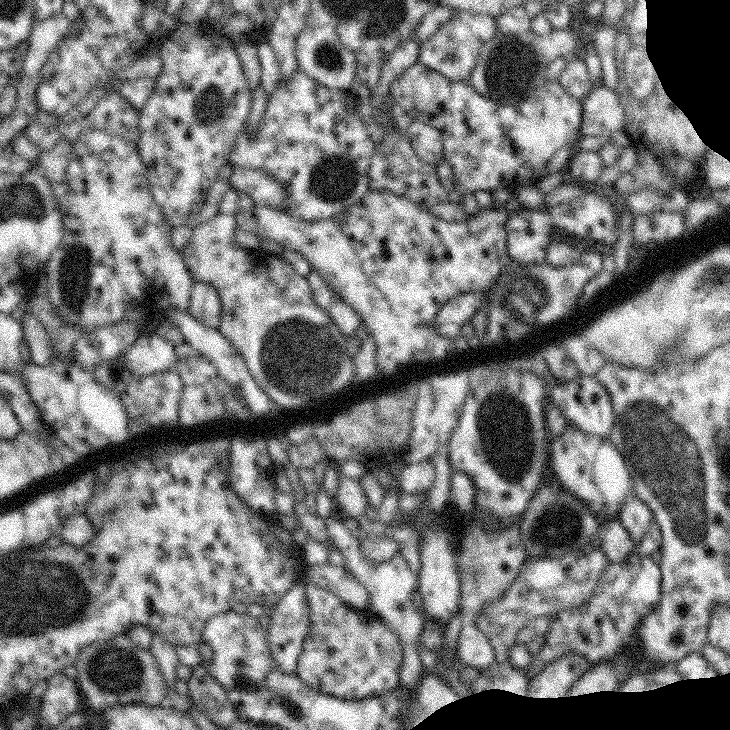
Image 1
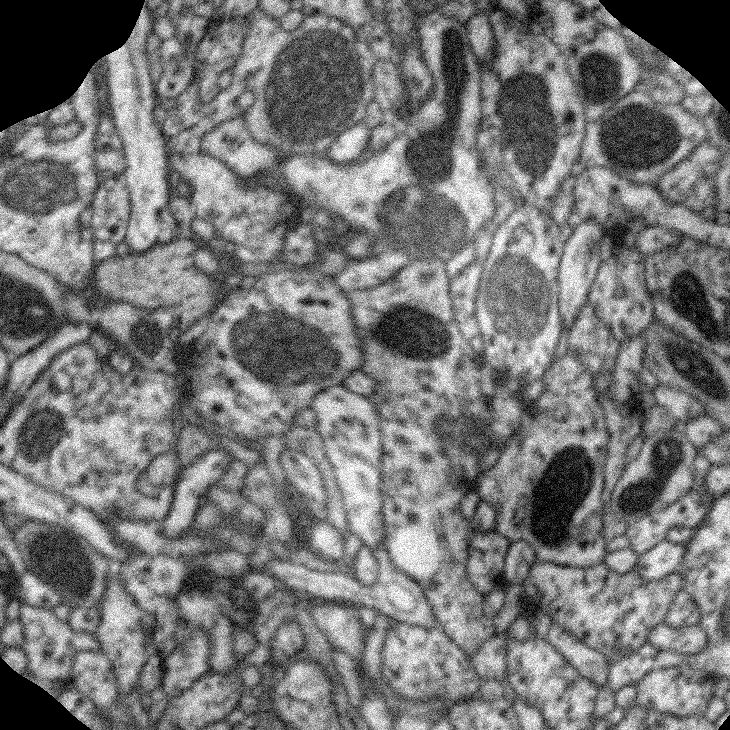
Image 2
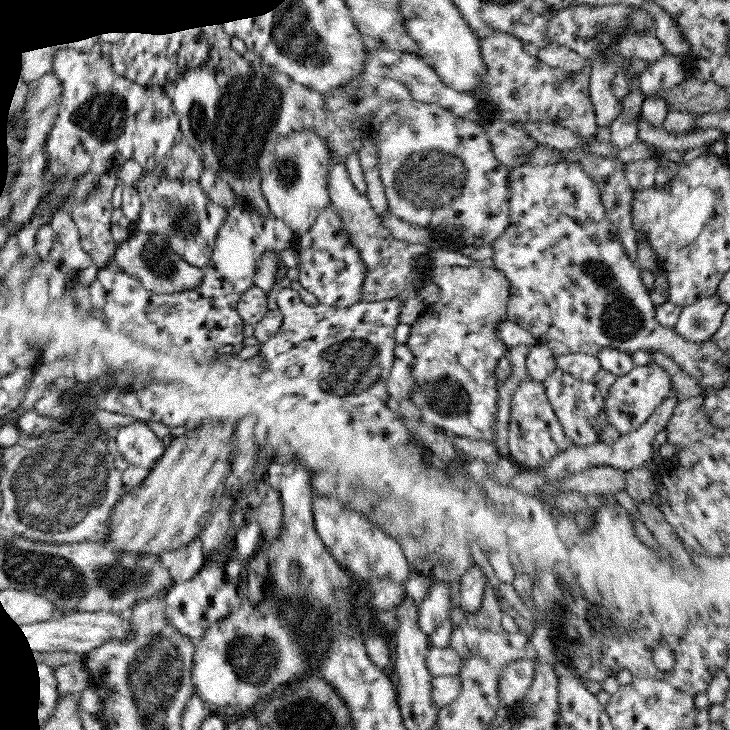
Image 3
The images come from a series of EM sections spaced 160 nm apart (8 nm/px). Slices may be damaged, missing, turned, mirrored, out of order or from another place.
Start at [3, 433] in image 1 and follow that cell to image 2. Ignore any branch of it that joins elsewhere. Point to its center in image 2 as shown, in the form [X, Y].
[548, 484]

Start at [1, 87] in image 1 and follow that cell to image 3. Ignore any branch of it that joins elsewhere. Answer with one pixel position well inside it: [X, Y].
[669, 70]

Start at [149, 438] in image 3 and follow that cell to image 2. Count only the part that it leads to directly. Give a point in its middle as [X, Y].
[112, 208]

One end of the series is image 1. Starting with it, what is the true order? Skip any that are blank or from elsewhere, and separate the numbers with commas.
1, 3, 2

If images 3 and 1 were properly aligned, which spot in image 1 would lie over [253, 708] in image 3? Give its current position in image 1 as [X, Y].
[594, 511]

